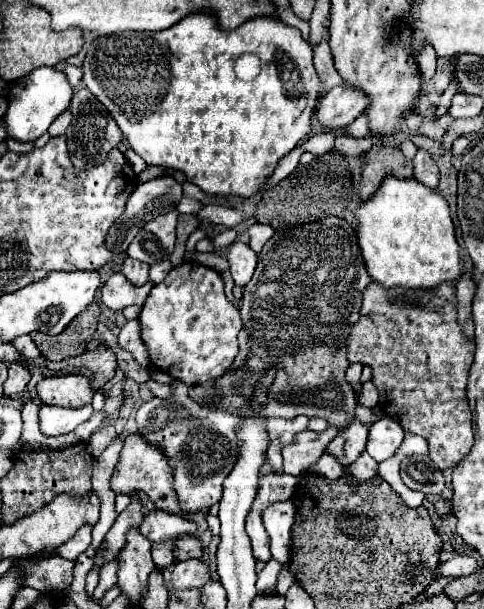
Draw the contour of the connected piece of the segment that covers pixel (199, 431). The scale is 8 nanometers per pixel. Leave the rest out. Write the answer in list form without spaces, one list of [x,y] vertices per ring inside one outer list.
[[[171,383],[175,395],[169,399],[151,399],[137,411],[137,433],[153,447],[159,447],[173,469],[173,489],[183,513],[195,515],[221,499],[221,485],[235,465],[235,417],[229,411],[209,411],[187,397],[187,385]]]

